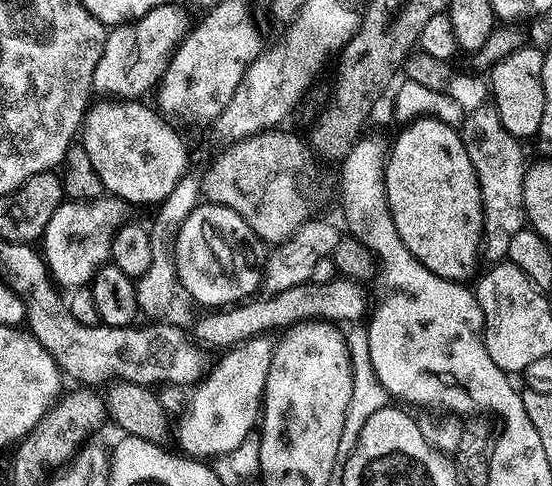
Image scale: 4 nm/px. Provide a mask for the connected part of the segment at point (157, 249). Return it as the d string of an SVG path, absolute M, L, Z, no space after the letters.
M194 171L183 175L169 197L163 199L156 208L153 223L149 225L149 247L152 250L152 260L149 269L136 280L135 293L137 295L139 313L147 316L148 320L157 321L164 318L173 305L176 293L179 293L179 275L176 273L176 237L180 233L181 225L202 202L202 176Z

